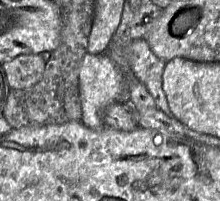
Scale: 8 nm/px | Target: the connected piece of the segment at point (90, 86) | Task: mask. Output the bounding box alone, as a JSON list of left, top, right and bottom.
[79,54,124,130]

